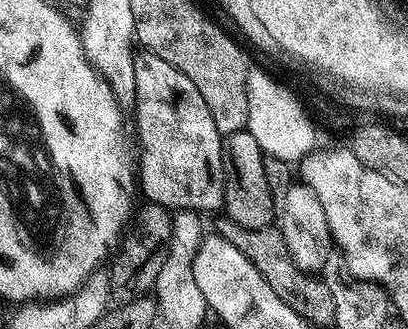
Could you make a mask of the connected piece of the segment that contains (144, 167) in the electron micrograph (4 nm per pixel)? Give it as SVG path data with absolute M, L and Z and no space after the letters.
M151 57L148 63L143 61L136 62L135 65L135 101L133 110L135 110L135 131L139 134L139 147L137 151L137 187L141 192L142 198L148 203L156 203L168 209L182 209L185 211L197 211L200 213L208 213L207 211L219 211L223 206L223 198L225 197L225 185L227 184L227 172L223 169L223 140L224 136L220 135L217 125L213 125L213 113L209 113L209 105L205 105L205 100L201 97L201 93L197 93L197 85L193 85L193 81L189 81L189 77L185 77L185 73L181 73L177 69L173 69L173 65L169 65L167 61Z

